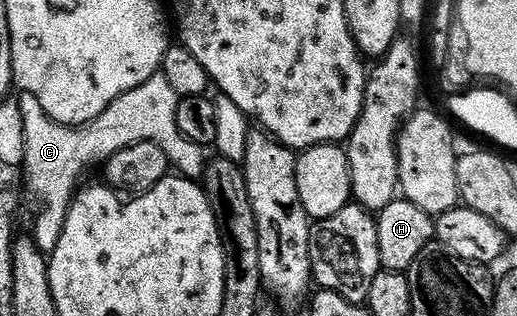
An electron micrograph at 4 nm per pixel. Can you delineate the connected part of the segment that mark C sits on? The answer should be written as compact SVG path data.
M159 71L151 74L142 85L128 89L119 95L95 119L83 125L64 125L47 115L39 107L39 99L30 93L17 97L19 110L23 117L23 139L25 140L25 159L23 170L29 176L41 206L33 221L31 236L43 254L50 254L63 235L63 223L67 219L69 205L79 188L77 180L88 165L103 163L124 145L134 145L140 141L153 141L163 147L163 155L175 166L178 174L197 179L204 174L207 160L206 146L196 145L179 131L175 123L175 107L178 95Z

